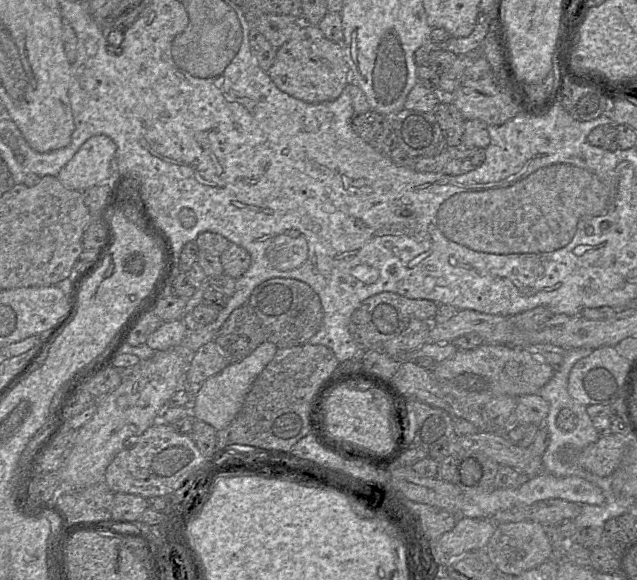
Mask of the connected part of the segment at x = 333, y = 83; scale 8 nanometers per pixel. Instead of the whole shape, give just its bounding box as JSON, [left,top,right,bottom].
[267,22,350,103]

